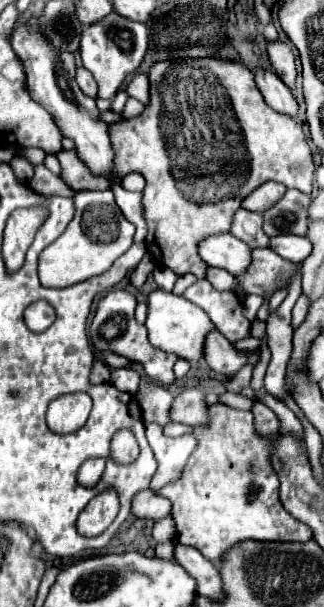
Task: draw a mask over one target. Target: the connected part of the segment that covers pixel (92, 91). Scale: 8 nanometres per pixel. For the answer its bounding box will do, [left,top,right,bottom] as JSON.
[76,65,98,97]

